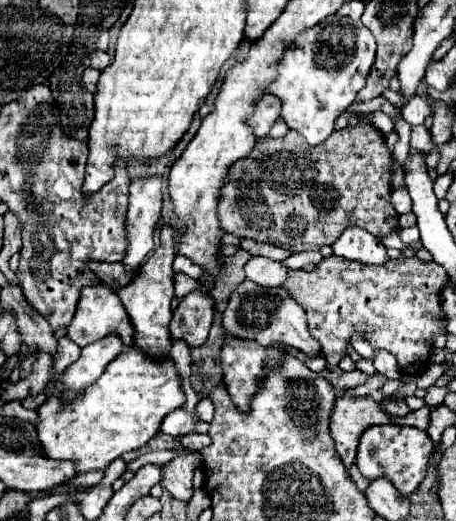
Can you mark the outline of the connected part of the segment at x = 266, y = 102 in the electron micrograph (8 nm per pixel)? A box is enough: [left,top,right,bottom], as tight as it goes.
[247,94,281,138]

